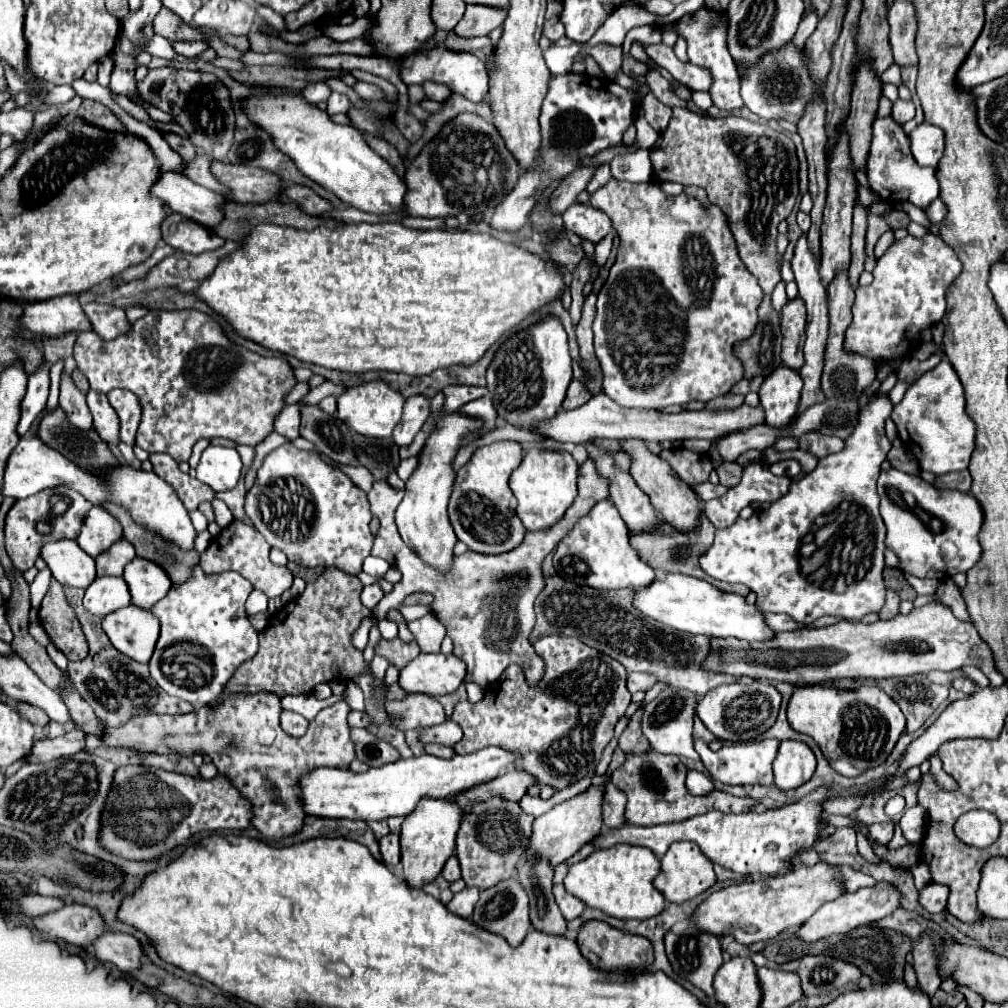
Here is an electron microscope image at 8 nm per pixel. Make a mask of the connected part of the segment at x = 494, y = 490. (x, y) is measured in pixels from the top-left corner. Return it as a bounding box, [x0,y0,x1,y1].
[449,441,527,555]

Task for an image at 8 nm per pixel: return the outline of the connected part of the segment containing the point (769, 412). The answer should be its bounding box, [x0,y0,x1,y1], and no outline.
[759,367,803,427]

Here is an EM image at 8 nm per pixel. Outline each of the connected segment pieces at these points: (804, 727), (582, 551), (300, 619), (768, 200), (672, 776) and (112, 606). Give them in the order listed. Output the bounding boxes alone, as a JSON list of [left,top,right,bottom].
[[787,685,905,777],[553,501,655,589],[223,567,371,697],[651,107,799,295],[613,749,731,825],[83,577,131,617]]

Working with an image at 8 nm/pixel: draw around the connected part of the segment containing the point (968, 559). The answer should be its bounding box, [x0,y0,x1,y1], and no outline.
[879,469,983,579]

